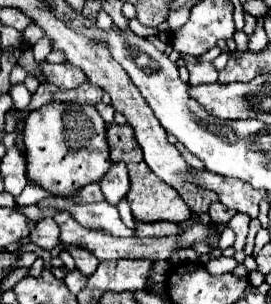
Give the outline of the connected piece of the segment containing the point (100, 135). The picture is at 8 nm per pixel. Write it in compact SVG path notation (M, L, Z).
M52 102L30 112L24 126L24 150L28 162L26 178L62 198L72 198L82 186L100 182L112 166L106 142L106 122L94 106Z

